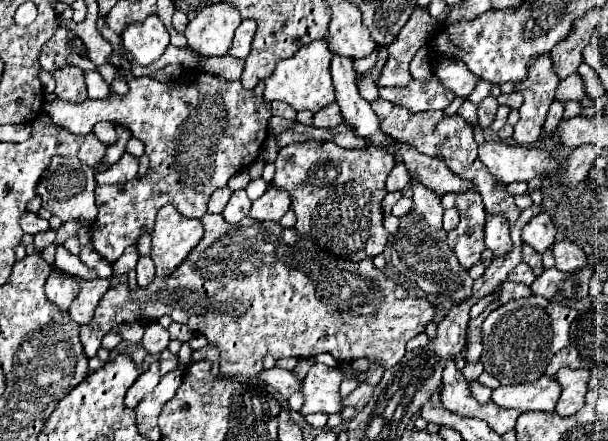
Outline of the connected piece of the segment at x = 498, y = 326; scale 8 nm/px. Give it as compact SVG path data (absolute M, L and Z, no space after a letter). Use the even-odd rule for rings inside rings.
M528 297L500 305L484 321L484 369L494 375L502 385L518 385L536 381L544 375L550 359L568 345L570 323L578 315L576 309L552 303L544 297Z

